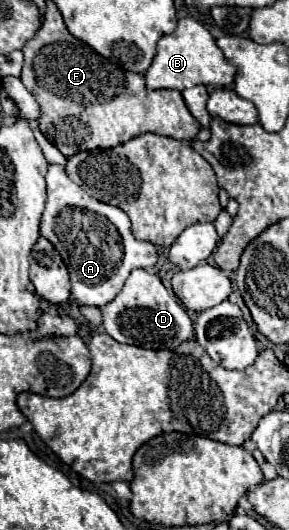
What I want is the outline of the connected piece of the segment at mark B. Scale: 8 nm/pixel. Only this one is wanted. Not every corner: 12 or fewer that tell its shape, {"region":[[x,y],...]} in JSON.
{"region":[[192,17],[158,41],[148,89],[228,87],[236,67]]}

